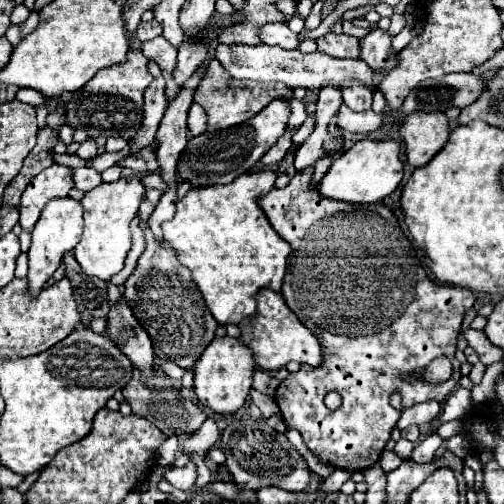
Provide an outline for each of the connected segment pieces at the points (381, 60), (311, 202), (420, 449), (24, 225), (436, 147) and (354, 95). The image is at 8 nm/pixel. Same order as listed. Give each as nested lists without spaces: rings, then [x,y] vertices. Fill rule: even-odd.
[[[373,29],[369,31],[361,41],[361,55],[359,59],[363,59],[371,69],[383,69],[383,71],[391,71],[397,63],[395,55],[389,55],[389,47],[391,47],[391,35],[387,31],[381,29]]]
[[[307,167],[305,171],[297,171],[291,181],[283,187],[283,189],[277,189],[273,187],[269,193],[265,193],[261,199],[259,199],[259,205],[261,209],[265,211],[271,227],[285,239],[289,241],[289,245],[293,247],[289,259],[287,259],[287,273],[285,273],[285,279],[283,279],[283,289],[281,289],[281,295],[285,299],[285,303],[289,305],[291,311],[295,311],[295,315],[299,317],[301,323],[305,323],[305,327],[319,339],[321,347],[323,347],[323,365],[319,369],[315,367],[305,367],[301,365],[301,369],[297,373],[291,373],[279,387],[277,387],[277,393],[275,393],[275,403],[279,405],[281,409],[281,415],[283,415],[283,421],[287,427],[293,427],[297,431],[301,431],[303,435],[303,443],[307,445],[307,449],[319,459],[319,463],[323,465],[331,465],[331,467],[337,467],[337,469],[345,469],[345,471],[363,471],[367,469],[369,465],[377,463],[387,441],[391,439],[391,431],[393,427],[397,425],[397,419],[399,419],[399,411],[395,407],[391,407],[389,403],[389,397],[391,393],[401,393],[401,405],[403,407],[413,407],[417,403],[425,403],[425,401],[439,401],[443,403],[451,391],[459,385],[459,379],[461,379],[461,371],[455,369],[453,371],[453,377],[441,385],[421,385],[421,381],[403,381],[399,375],[403,373],[411,373],[411,371],[419,371],[423,369],[427,363],[431,363],[433,359],[445,355],[451,359],[453,365],[461,367],[459,361],[455,361],[455,351],[457,351],[457,335],[459,335],[459,329],[461,329],[461,321],[463,321],[463,313],[473,307],[473,291],[469,289],[463,289],[463,287],[453,287],[453,285],[437,285],[435,281],[429,279],[425,267],[421,265],[421,261],[417,259],[417,253],[413,249],[413,243],[409,247],[409,237],[403,233],[403,229],[399,227],[399,221],[397,217],[391,213],[391,209],[387,209],[383,203],[341,203],[341,201],[331,201],[331,199],[325,199],[319,191],[317,191],[317,185],[313,187],[311,185],[311,179],[313,179],[313,167]],[[329,391],[337,391],[341,397],[343,397],[343,405],[341,409],[337,411],[329,411],[323,403],[325,395]]]
[[[431,433],[415,445],[409,459],[413,459],[413,463],[429,463],[439,447],[441,447],[441,437],[437,433]]]
[[[51,165],[45,171],[41,171],[31,185],[25,189],[21,197],[21,219],[19,225],[23,231],[33,231],[43,207],[55,199],[55,197],[67,197],[69,189],[73,187],[73,177],[69,173],[69,167],[65,165]]]
[[[411,113],[399,131],[411,167],[425,167],[447,143],[451,129],[445,113]]]
[[[349,79],[349,83],[345,83],[341,93],[343,93],[343,103],[353,111],[367,111],[371,107],[373,91],[365,87],[365,83],[357,83],[357,79]]]

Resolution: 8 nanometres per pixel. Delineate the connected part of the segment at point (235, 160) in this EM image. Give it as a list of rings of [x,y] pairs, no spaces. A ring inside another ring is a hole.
[[[275,99],[265,107],[261,113],[257,113],[251,121],[245,121],[241,125],[203,133],[199,137],[193,137],[185,151],[181,151],[179,163],[177,163],[177,181],[187,181],[191,187],[207,187],[207,185],[223,185],[231,183],[239,175],[247,173],[249,169],[259,163],[259,159],[277,143],[277,139],[285,133],[287,121],[289,121],[289,101]]]

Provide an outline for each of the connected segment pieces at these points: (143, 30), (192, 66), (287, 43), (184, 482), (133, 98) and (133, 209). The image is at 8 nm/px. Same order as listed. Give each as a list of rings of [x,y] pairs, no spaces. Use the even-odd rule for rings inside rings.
[[[141,21],[137,27],[137,37],[139,41],[149,41],[155,39],[157,35],[161,35],[161,23],[159,21]]]
[[[181,43],[179,57],[177,57],[177,71],[173,71],[173,79],[179,87],[197,71],[197,67],[203,65],[207,57],[207,45],[205,43]]]
[[[265,23],[259,29],[259,39],[265,45],[279,45],[283,49],[297,49],[297,35],[287,27],[287,23]]]
[[[185,465],[181,469],[165,469],[165,475],[163,475],[173,487],[179,487],[179,489],[189,489],[191,485],[195,485],[195,479],[197,479],[197,467],[195,465]]]
[[[139,49],[129,51],[125,63],[101,69],[85,87],[75,91],[69,97],[67,123],[73,129],[85,129],[93,139],[97,137],[123,137],[131,139],[141,127],[143,119],[143,91],[153,81],[153,75],[147,71],[149,59],[141,55]]]
[[[139,177],[125,179],[113,183],[101,183],[99,187],[85,193],[81,199],[85,229],[81,243],[75,247],[75,259],[81,265],[81,271],[91,277],[99,277],[109,281],[115,273],[123,269],[123,261],[131,249],[131,221],[139,211],[141,201],[145,199],[145,187]]]

